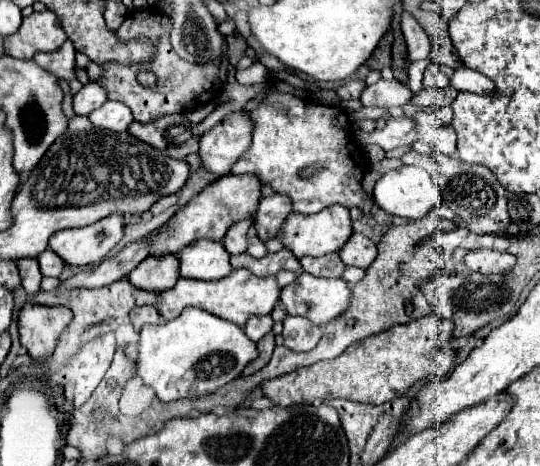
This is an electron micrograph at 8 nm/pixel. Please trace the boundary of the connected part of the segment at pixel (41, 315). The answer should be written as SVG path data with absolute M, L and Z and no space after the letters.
M30 305L22 309L18 315L20 343L28 349L28 355L36 361L46 361L64 331L64 327L72 321L72 313L68 307L40 307Z

